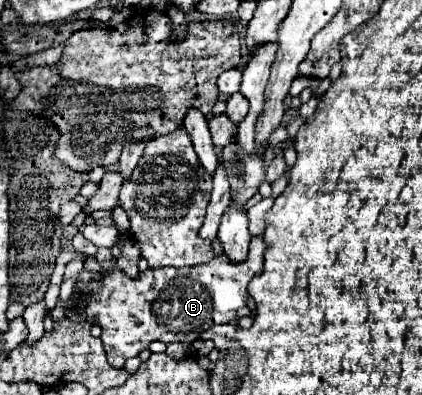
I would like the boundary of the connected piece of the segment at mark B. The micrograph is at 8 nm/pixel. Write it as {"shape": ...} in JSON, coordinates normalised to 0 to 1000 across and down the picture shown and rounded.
{"shape":[[[597,600],[592,646],[578,666],[545,666],[536,661],[536,646],[521,646],[507,651],[498,666],[464,676],[346,681],[322,706],[308,706],[275,671],[261,691],[242,696],[232,737],[171,747],[152,767],[152,787],[175,813],[237,823],[256,919],[275,934],[289,934],[299,909],[322,904],[332,889],[351,884],[360,863],[384,863],[393,873],[455,873],[479,838],[526,818],[559,818],[564,808],[592,797],[592,782],[583,772],[588,716],[597,711],[597,701],[621,691],[621,671],[621,600]]]}

